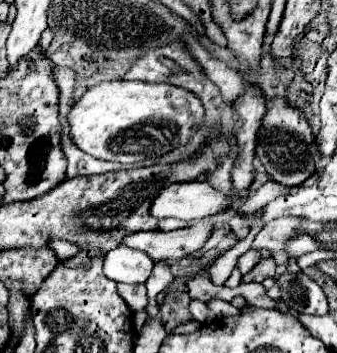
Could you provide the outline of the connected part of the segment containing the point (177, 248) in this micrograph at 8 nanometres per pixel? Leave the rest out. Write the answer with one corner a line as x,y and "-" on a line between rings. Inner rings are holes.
195,221
187,229
177,229
177,231
167,231
167,233
165,231
133,233
123,239
123,245
145,251
153,261
155,259
175,261
201,249
215,229
217,229
215,223

